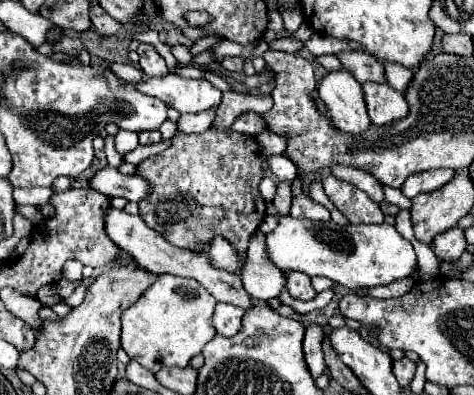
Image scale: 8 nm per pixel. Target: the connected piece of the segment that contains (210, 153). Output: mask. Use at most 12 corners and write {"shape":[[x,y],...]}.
{"shape":[[235,131],[177,133],[139,163],[141,219],[175,247],[265,219],[263,155]]}

